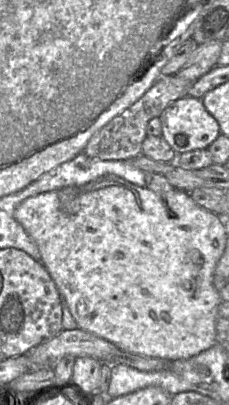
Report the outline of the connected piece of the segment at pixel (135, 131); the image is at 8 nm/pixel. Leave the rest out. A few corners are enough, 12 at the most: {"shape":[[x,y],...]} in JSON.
{"shape":[[161,76],[97,131],[82,153],[101,160],[141,155],[149,121],[188,96],[194,82]]}

